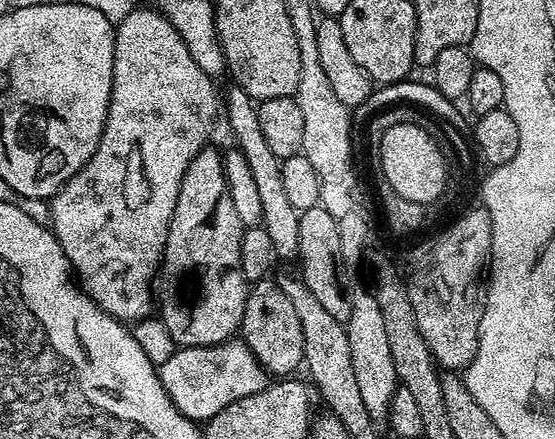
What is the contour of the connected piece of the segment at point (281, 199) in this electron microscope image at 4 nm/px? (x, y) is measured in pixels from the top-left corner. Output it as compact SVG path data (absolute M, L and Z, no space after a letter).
M229 85L228 90L228 126L236 137L235 149L246 156L246 164L250 164L250 173L258 188L262 199L262 225L266 232L270 232L270 240L274 240L277 259L295 259L300 253L298 248L298 224L300 223L301 211L290 204L282 185L282 159L266 144L266 136L262 133L262 126L258 124L257 103L247 94L241 86Z

